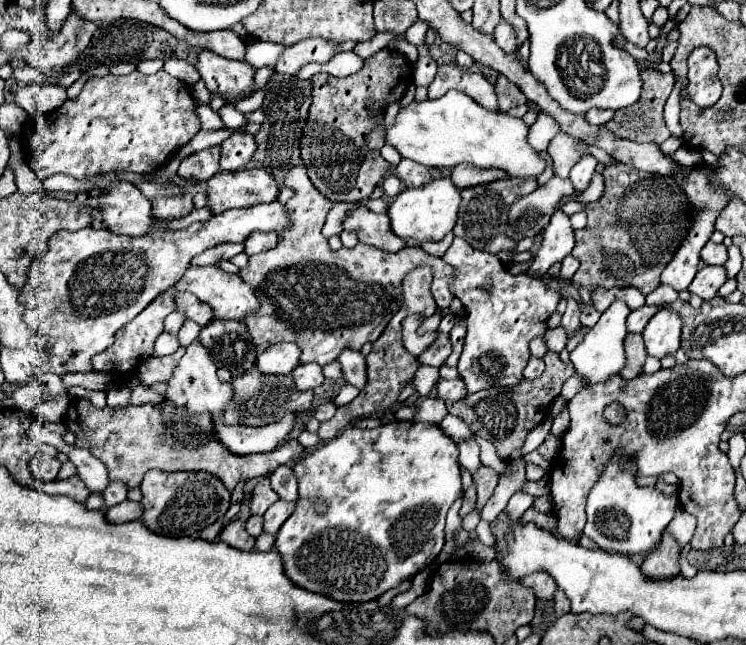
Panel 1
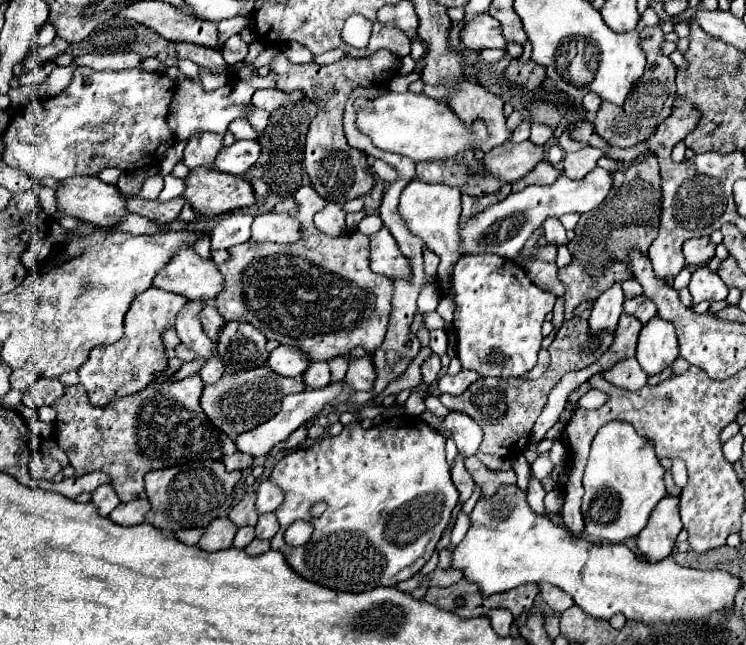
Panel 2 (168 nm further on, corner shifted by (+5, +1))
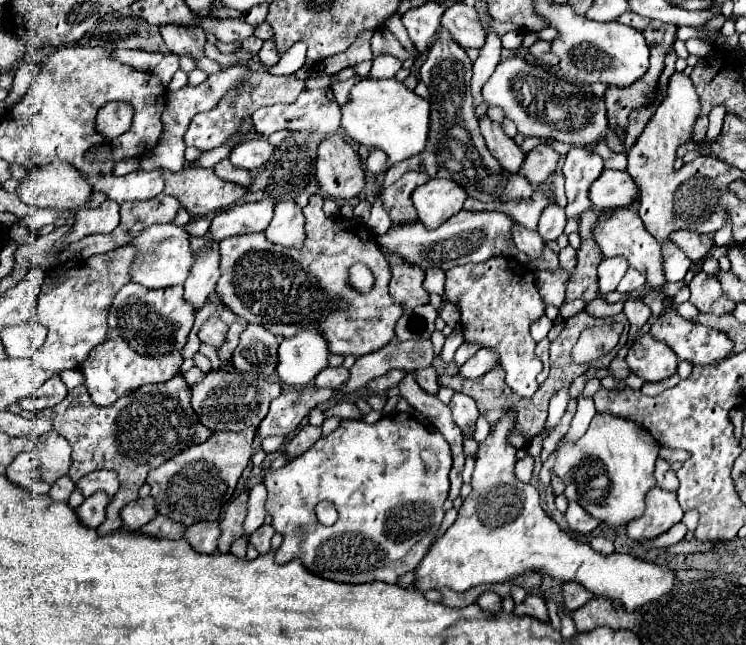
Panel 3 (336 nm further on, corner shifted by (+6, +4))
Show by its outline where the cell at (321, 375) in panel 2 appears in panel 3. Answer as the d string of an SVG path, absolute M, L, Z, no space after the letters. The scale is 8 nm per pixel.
M327 368L323 370L323 374L319 374L319 378L315 378L315 386L319 388L341 388L349 378L349 370L347 368Z

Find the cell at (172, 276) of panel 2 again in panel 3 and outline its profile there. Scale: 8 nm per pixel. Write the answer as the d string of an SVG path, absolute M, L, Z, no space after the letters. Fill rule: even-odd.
M175 224L149 226L147 230L141 230L141 234L131 238L127 246L137 248L137 256L133 258L129 268L131 282L143 284L147 288L167 288L167 286L183 284L191 270L191 262L195 260L195 252L189 246L189 234ZM149 248L155 248L155 250L149 252Z

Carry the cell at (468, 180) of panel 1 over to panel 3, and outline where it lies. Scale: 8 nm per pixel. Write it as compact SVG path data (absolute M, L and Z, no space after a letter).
M539 144L527 154L523 162L523 176L533 186L539 186L557 170L557 162L559 162L559 154L551 146Z

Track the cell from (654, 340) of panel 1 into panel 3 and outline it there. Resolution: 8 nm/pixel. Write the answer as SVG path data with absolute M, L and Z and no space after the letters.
M649 334L639 338L627 354L629 370L645 382L661 382L677 372L677 358L669 346L655 342Z

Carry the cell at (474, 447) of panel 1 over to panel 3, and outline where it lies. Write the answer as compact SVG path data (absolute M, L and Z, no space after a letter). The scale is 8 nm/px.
M455 392L451 402L449 402L449 408L451 408L451 414L453 414L453 422L465 430L465 438L471 436L471 430L473 430L473 424L479 416L479 410L477 410L477 404L471 396L467 394L461 394L461 392Z

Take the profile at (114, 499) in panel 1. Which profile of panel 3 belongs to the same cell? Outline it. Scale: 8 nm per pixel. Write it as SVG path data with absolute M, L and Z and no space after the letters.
M97 492L93 494L91 498L85 498L85 502L75 510L77 514L77 520L83 524L83 526L89 526L89 528L97 528L103 518L105 518L105 508L109 504L109 498L107 494L103 492Z

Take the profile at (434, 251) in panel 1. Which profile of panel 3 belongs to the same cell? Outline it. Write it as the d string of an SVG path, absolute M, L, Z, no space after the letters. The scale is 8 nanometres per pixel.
M439 268L427 270L423 286L425 286L425 290L427 290L429 294L439 294L439 296L443 296L443 290L445 290L445 272L439 270Z

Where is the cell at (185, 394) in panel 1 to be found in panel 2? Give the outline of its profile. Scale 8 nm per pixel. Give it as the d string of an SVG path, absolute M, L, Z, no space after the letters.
M188 301L176 317L176 333L180 341L196 353L196 361L210 359L214 355L214 341L208 339L200 327L198 311L204 307L200 301Z

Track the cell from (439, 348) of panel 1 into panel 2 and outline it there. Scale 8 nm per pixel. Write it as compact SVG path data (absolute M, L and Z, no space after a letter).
M432 353L432 355L422 363L422 379L424 379L424 383L434 385L438 373L440 373L440 355Z

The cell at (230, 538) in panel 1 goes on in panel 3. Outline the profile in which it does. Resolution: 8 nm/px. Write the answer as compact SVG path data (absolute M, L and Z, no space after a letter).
M197 522L185 530L183 538L193 546L195 552L213 554L217 550L219 526L217 526L217 522L211 522L211 524L209 522Z

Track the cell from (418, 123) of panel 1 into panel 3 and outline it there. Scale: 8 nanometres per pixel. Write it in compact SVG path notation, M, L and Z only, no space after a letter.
M395 78L359 80L351 88L347 104L341 106L341 114L341 126L351 140L369 148L383 150L389 158L395 158L393 164L419 154L425 146L429 130L429 100L419 98L413 90L403 86L403 82L397 82Z

